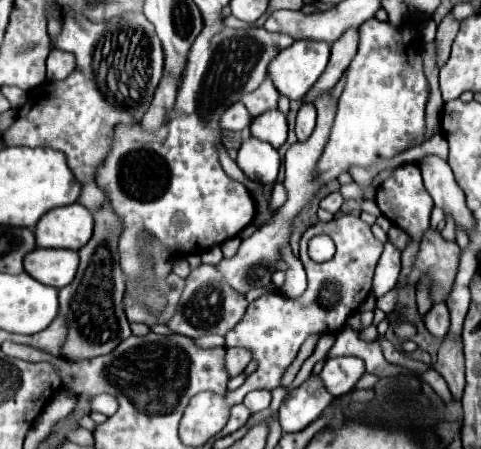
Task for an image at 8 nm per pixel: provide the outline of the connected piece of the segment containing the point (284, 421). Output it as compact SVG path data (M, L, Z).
M309 376L307 382L289 392L279 408L279 422L283 432L303 430L321 416L331 400L333 396L329 396L319 376Z

